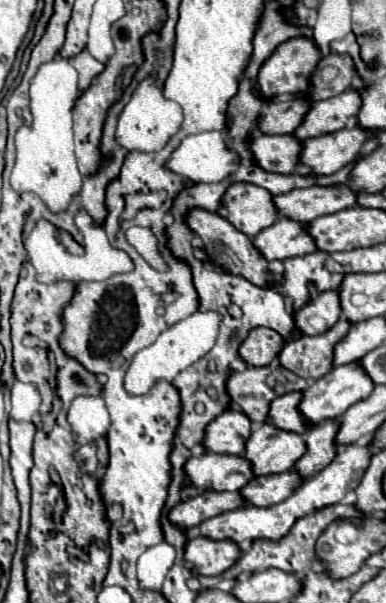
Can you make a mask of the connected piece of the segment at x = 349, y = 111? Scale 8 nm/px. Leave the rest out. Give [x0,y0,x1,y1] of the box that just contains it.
[292,88,360,140]

